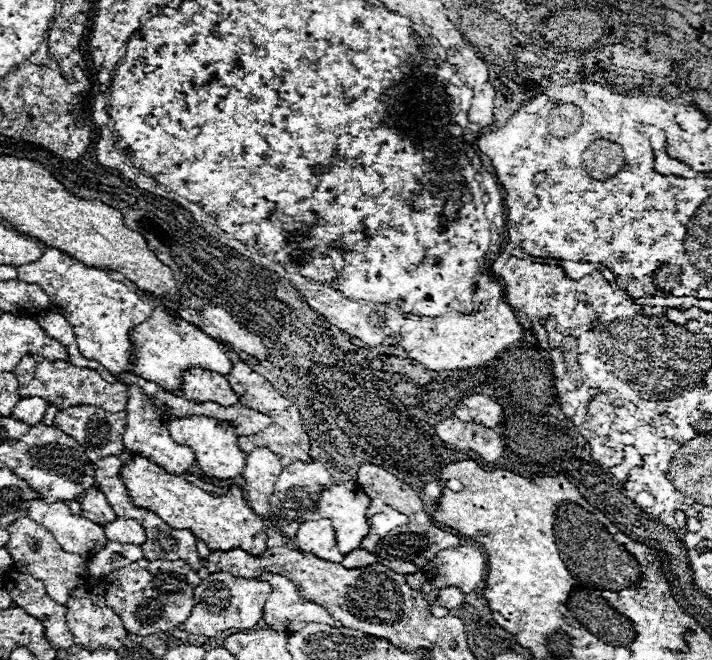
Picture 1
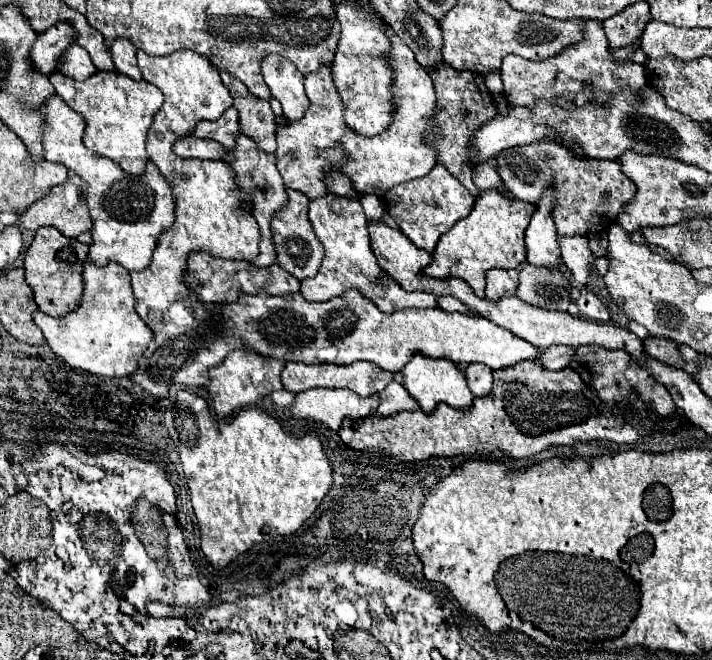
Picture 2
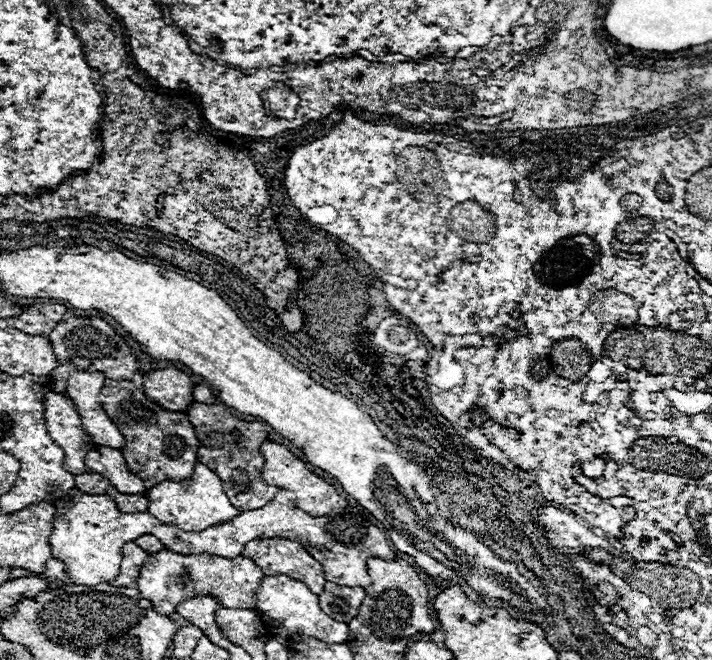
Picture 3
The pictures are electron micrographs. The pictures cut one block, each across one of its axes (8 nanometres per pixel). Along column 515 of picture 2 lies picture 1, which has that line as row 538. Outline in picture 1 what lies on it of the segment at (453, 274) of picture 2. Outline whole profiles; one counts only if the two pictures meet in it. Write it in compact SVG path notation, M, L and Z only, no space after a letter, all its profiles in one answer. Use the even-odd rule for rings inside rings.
M136 456L122 468L122 478L130 498L136 506L152 510L168 526L192 530L196 538L204 540L210 550L242 548L248 554L264 554L270 528L248 508L242 488L236 484L216 486L211 480L192 474L168 474L158 464L144 456ZM228 500L228 514L216 514L216 508Z

